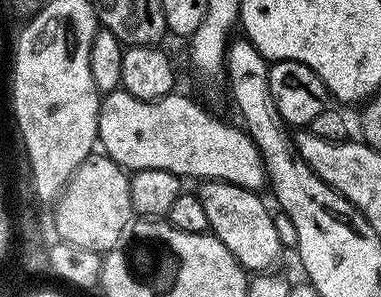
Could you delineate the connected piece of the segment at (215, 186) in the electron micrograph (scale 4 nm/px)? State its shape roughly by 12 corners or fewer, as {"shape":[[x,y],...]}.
{"shape":[[201,182],[208,231],[249,273],[282,248],[273,212],[245,187]]}

